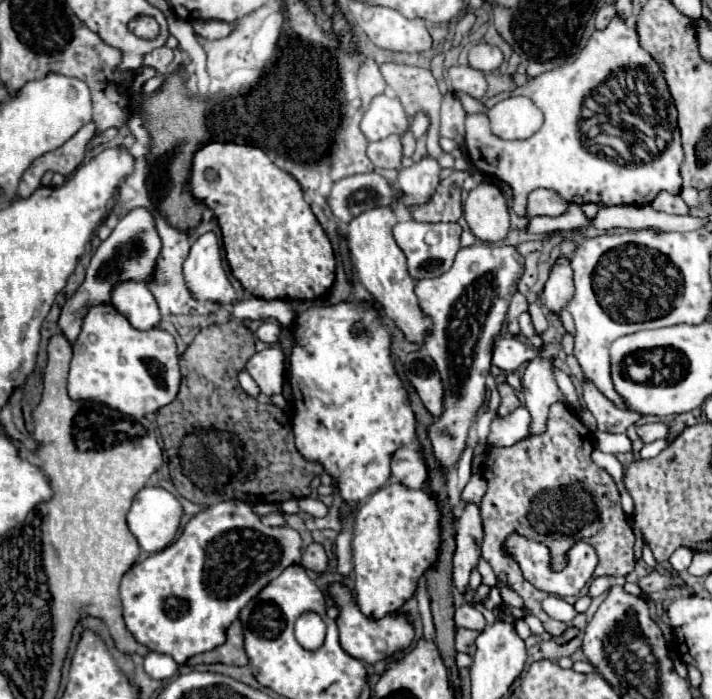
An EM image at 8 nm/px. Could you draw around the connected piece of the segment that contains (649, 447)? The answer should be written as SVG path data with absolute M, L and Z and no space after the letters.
M656 440L656 442L652 442L652 444L644 444L644 448L640 450L640 458L654 458L654 456L658 456L666 446L668 446L666 440Z

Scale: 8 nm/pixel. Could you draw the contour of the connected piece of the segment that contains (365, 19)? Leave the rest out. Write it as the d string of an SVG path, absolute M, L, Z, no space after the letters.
M354 2L350 4L350 12L354 14L358 26L366 32L366 36L382 50L390 50L390 52L426 52L432 48L432 36L426 28L426 20L422 18L414 18L408 20L404 18L400 12L392 10L392 8L384 8L384 6L368 6L368 4L360 4Z

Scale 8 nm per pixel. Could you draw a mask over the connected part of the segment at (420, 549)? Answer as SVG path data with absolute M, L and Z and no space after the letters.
M390 482L388 486L376 490L368 496L362 508L356 510L352 536L354 590L356 602L366 616L382 618L388 612L402 608L402 604L416 592L418 582L426 576L426 570L438 562L438 546L442 546L442 530L438 530L438 518L442 518L438 498L434 498L434 494L426 494L426 490L406 490L402 482Z

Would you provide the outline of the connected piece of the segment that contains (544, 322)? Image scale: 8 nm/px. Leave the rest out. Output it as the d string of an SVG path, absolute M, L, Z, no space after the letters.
M530 304L530 316L532 316L532 322L534 322L534 328L538 334L542 334L546 328L548 328L548 318L544 314L544 310L538 306L538 304Z

